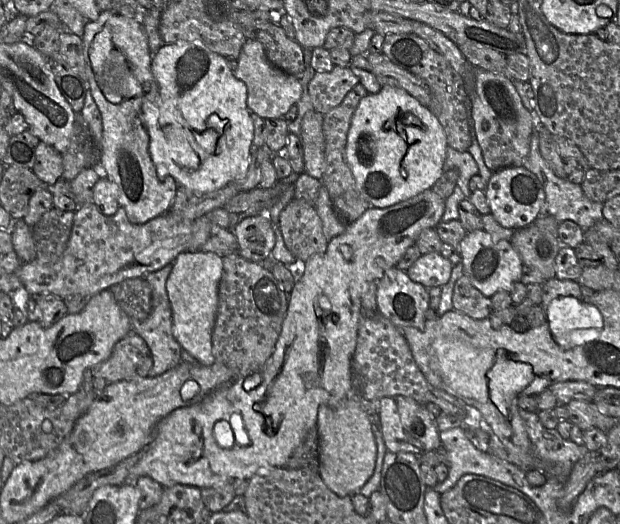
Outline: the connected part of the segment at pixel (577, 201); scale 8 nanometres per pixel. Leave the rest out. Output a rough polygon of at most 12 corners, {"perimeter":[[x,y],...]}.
{"perimeter":[[537,126],[522,166],[544,187],[544,214],[584,231],[604,220],[603,203],[557,177],[540,152]]}

